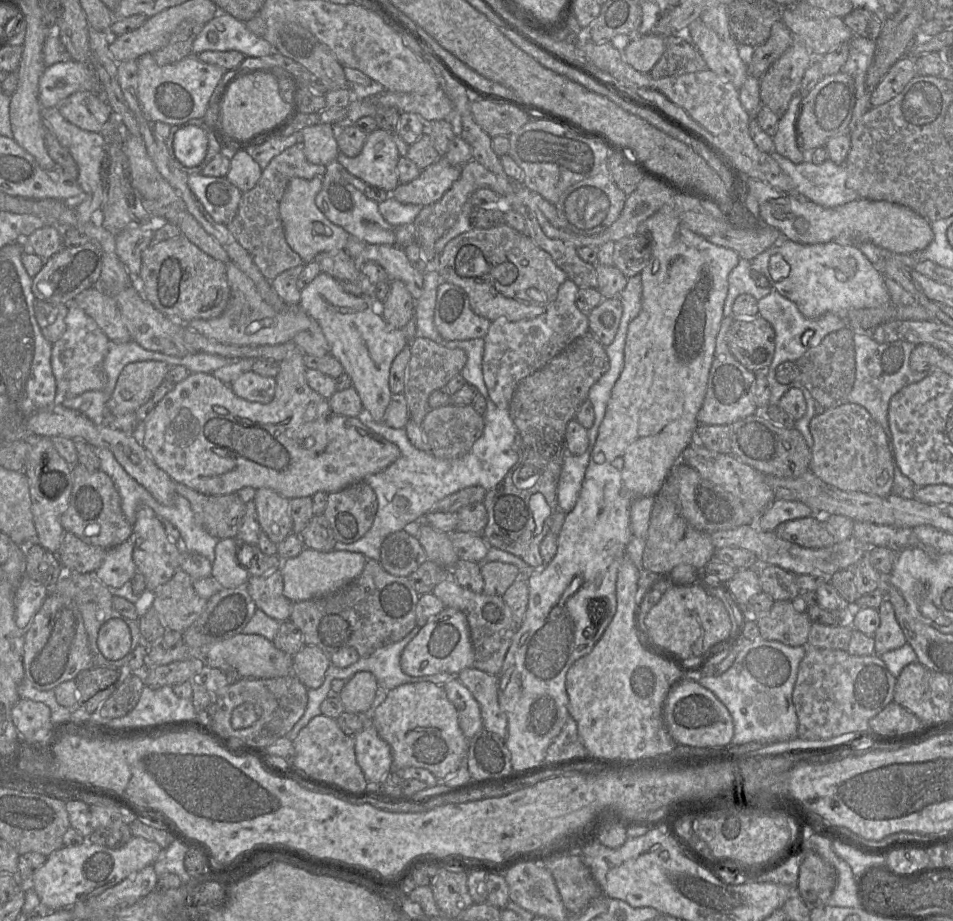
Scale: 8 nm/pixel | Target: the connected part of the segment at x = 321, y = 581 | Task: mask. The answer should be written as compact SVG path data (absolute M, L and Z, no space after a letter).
M305 547L296 557L282 562L280 570L284 583L284 596L294 603L333 593L358 577L367 559L359 552L337 550L319 552Z

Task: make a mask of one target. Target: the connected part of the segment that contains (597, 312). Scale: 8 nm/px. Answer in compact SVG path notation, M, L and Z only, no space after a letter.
M619 296L603 299L587 316L589 321L589 332L606 347L610 345L619 328L623 312Z

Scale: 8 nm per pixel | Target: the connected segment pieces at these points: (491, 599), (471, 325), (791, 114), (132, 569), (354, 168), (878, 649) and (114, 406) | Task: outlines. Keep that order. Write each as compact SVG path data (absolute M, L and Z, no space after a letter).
M452 575L436 585L431 593L439 598L447 608L460 610L465 614L475 654L472 667L497 676L513 636L518 630L518 624L514 621L511 609L502 596L488 595L484 592L474 593L460 586Z
M443 281L437 289L434 323L442 338L452 341L484 338L491 321L472 311L462 288Z
M796 93L777 124L777 131L772 137L775 151L794 164L800 164L808 156L797 145L798 123L801 114L801 102L806 94Z
M129 539L116 547L107 549L95 576L110 589L120 588L137 572L132 553L133 544Z
M375 129L367 135L362 151L350 158L338 153L336 160L349 174L391 194L400 184L397 163L397 147L392 135L382 129Z
M885 599L878 608L880 624L874 634L875 653L882 654L902 647L907 641L895 617L893 605Z
M155 360L127 364L119 374L115 388L106 402L107 412L114 416L135 412L152 398L171 367L173 366Z

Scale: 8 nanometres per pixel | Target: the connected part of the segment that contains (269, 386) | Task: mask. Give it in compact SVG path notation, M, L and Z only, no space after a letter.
M252 371L242 373L230 384L238 397L261 404L268 404L273 400L275 386L275 378L260 376Z

